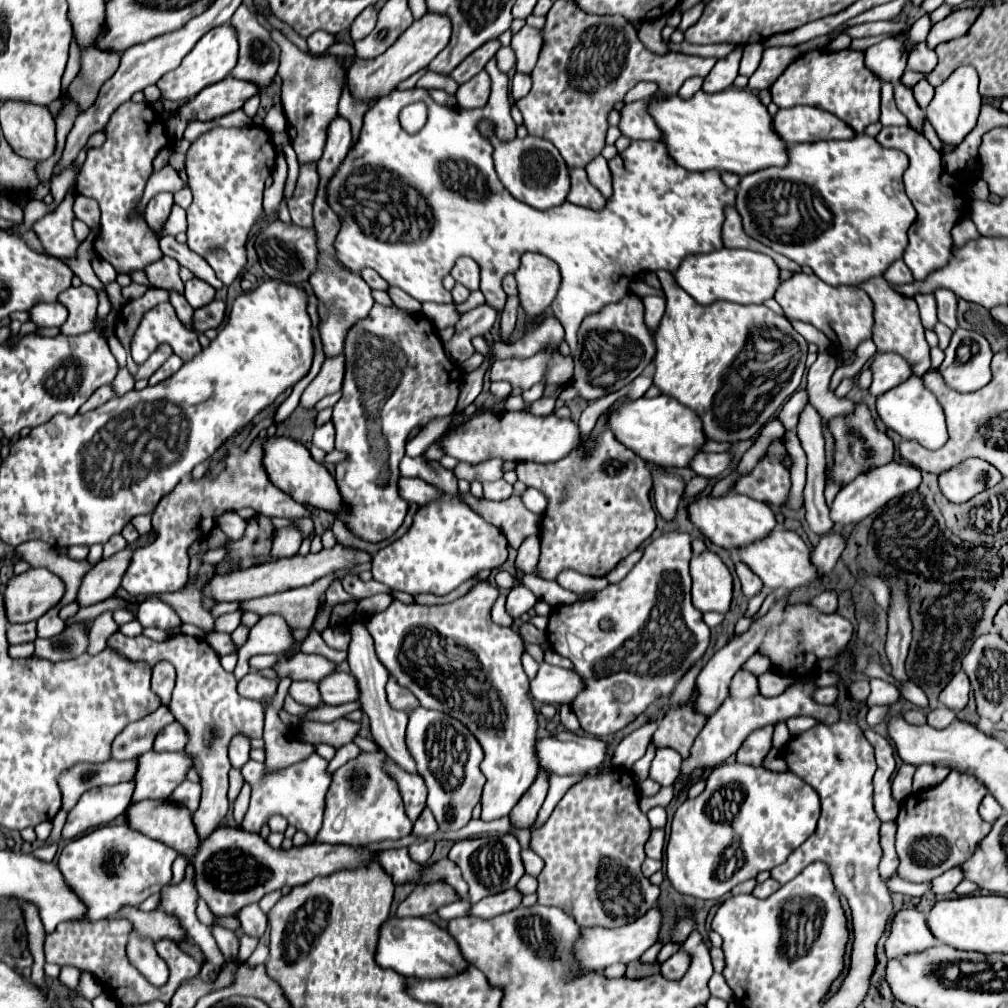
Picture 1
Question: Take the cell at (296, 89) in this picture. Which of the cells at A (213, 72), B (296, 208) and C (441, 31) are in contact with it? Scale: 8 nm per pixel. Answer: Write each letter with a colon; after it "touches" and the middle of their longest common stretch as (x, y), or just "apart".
A: apart
B: touches (307, 162)
C: touches (323, 56)

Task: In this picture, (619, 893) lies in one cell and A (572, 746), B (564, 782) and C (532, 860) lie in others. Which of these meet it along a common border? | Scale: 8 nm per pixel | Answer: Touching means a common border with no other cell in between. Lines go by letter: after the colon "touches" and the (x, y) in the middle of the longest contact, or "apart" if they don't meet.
A: touches (600, 764)
B: touches (558, 802)
C: touches (540, 859)

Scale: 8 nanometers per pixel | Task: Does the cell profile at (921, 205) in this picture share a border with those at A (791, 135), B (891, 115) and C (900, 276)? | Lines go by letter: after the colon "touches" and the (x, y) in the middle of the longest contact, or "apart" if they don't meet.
A: apart
B: touches (895, 125)
C: touches (909, 268)

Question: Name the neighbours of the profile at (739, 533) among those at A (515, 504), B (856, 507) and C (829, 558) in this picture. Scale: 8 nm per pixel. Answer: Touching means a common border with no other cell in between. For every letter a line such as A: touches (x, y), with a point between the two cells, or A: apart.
A: apart
B: apart
C: apart

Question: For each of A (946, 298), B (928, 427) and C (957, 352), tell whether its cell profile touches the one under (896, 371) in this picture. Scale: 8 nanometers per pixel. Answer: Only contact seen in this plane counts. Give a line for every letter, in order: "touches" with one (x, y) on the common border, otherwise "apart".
A: apart
B: touches (895, 386)
C: apart

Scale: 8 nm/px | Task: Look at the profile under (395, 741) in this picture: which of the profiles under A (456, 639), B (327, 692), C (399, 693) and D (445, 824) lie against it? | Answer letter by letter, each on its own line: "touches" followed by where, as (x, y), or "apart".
A: touches (374, 648)
B: touches (355, 682)
C: touches (388, 702)
D: touches (407, 745)

